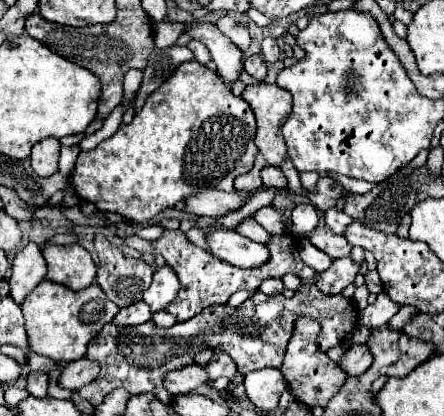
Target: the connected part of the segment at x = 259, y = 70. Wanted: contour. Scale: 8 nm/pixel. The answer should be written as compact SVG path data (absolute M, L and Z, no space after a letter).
M252 54L244 60L244 70L254 76L256 80L264 80L266 78L266 62L262 60L260 54Z

